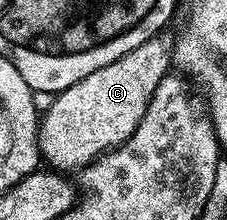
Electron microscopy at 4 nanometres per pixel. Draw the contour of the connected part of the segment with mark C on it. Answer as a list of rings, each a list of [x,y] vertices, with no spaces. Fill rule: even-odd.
[[[163,30],[148,38],[136,50],[128,50],[116,62],[92,70],[88,78],[80,78],[80,82],[51,99],[54,101],[47,112],[45,109],[41,113],[38,126],[38,151],[51,169],[81,170],[134,133],[136,126],[140,126],[140,118],[144,118],[144,110],[148,110],[148,102],[152,102],[152,94],[156,94],[156,86],[171,71],[176,40],[168,33]]]

